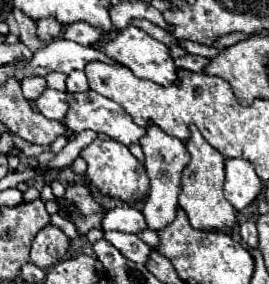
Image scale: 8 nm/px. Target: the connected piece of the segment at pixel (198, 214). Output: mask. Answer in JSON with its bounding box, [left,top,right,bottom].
[179,125,237,231]

